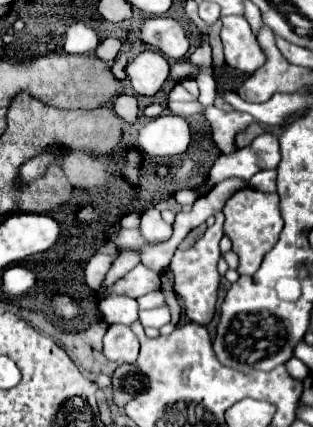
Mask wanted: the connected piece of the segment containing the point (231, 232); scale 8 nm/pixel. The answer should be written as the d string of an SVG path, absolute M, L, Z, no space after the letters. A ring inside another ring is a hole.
M252 188L238 190L224 204L224 216L226 216L224 234L232 240L232 250L240 258L238 274L254 274L260 268L264 254L270 252L274 248L274 244L278 242L278 236L284 226L278 194L268 194L268 192L260 192L260 190L252 190Z

